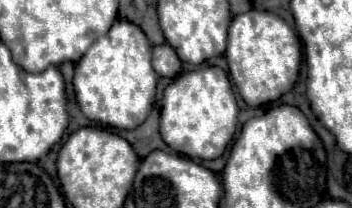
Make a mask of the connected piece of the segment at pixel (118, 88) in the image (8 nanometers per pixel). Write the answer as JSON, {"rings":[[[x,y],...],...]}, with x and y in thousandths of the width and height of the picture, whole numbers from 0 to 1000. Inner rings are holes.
{"rings":[[[332,91],[298,178],[281,178],[213,313],[213,457],[236,553],[332,620],[395,611],[440,486],[452,361],[429,322],[429,207],[372,101]]]}

